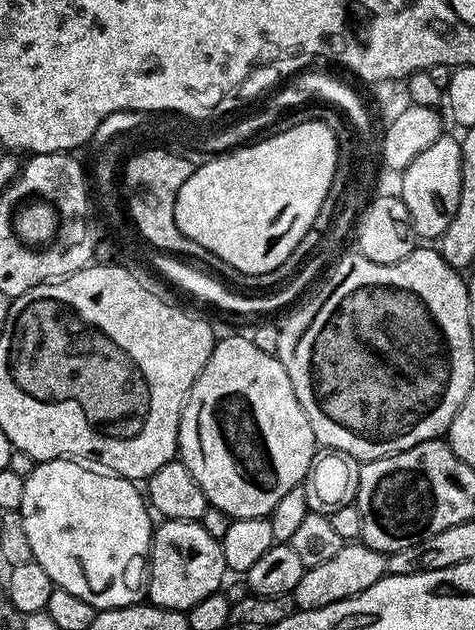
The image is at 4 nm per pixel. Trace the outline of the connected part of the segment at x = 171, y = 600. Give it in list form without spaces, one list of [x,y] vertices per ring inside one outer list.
[[[172,522],[161,523],[163,526],[153,531],[148,555],[148,598],[155,606],[185,610],[189,612],[204,596],[212,596],[223,589],[222,581],[228,577],[222,543],[219,539],[208,536],[201,522]]]

